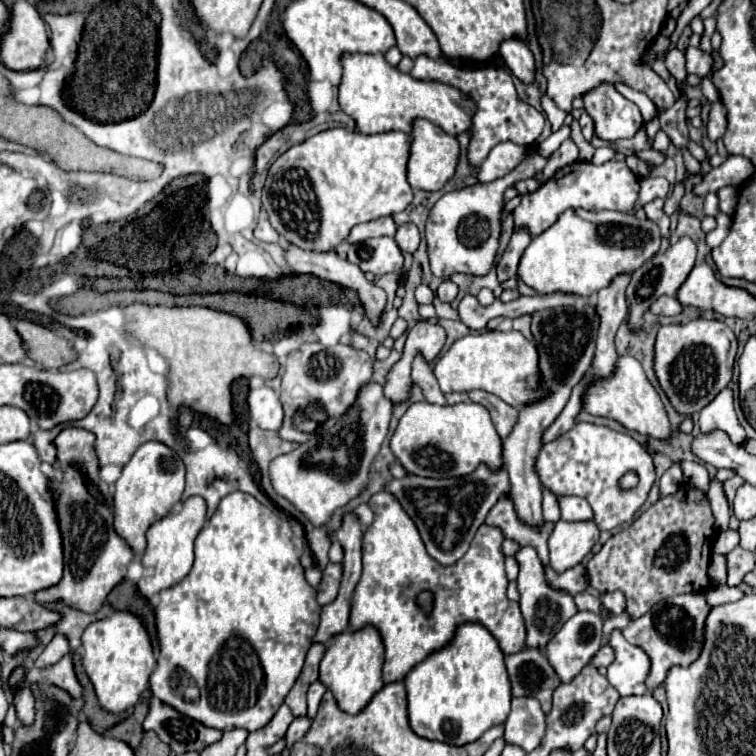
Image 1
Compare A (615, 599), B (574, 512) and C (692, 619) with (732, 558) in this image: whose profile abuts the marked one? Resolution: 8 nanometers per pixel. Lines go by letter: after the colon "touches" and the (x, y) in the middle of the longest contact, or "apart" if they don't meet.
A: apart
B: apart
C: apart

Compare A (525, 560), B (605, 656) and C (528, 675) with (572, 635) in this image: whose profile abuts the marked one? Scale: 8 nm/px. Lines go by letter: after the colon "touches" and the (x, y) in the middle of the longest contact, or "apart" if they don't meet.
A: touches (559, 628)
B: touches (593, 654)
C: touches (551, 665)

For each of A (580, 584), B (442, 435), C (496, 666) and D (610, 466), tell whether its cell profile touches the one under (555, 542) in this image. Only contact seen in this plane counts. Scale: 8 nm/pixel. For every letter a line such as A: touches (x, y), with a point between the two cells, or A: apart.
A: touches (564, 571)
B: apart
C: apart
D: touches (597, 526)

